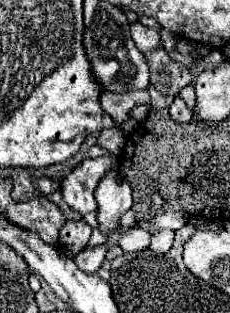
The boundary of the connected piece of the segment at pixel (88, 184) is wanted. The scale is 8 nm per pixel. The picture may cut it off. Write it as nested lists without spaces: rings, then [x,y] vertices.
[[[108,156],[90,158],[80,162],[64,180],[62,180],[62,198],[66,204],[80,214],[98,212],[98,204],[94,200],[96,182],[110,170],[112,160]]]

